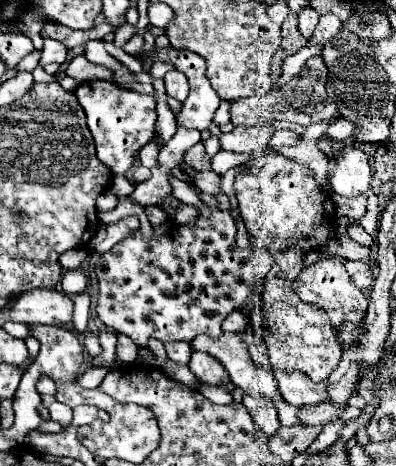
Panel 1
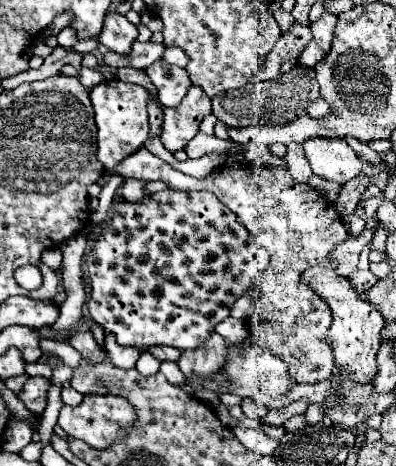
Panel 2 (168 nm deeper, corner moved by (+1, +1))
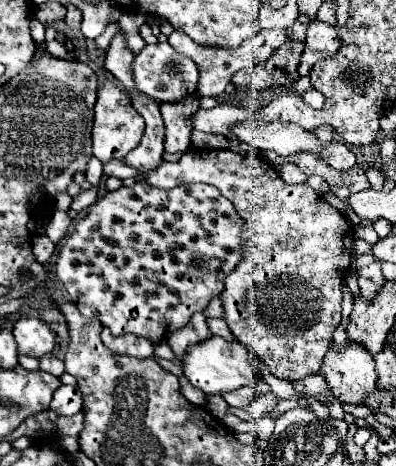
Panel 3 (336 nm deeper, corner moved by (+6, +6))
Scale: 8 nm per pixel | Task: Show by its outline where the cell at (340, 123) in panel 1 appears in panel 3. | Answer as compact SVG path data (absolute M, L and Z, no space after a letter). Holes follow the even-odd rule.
M308 89L308 91L302 95L302 99L304 99L306 105L310 105L310 107L314 107L314 109L322 109L322 105L324 105L324 95L322 95L320 91L316 91L316 89Z

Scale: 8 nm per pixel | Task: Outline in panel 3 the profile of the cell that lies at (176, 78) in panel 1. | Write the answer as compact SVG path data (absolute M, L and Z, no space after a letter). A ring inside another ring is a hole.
M154 43L146 45L132 61L132 79L134 85L140 93L150 97L156 103L178 103L190 95L196 93L196 83L198 83L198 67L196 63L172 49L168 43Z

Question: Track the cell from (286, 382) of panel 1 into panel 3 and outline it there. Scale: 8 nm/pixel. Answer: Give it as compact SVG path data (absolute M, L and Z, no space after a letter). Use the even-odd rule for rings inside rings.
M210 337L206 341L190 345L182 357L182 371L184 371L184 377L194 387L202 389L206 395L214 395L214 393L222 393L222 391L234 391L238 387L250 385L256 377L250 349L246 349L240 341L228 343L222 337Z

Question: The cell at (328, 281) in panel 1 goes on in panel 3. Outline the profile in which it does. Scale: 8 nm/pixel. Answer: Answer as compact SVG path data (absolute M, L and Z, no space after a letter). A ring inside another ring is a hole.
M334 343L330 345L320 375L332 389L332 395L342 403L362 405L366 395L376 387L374 357L366 353L362 345L344 345L344 353L338 353Z

